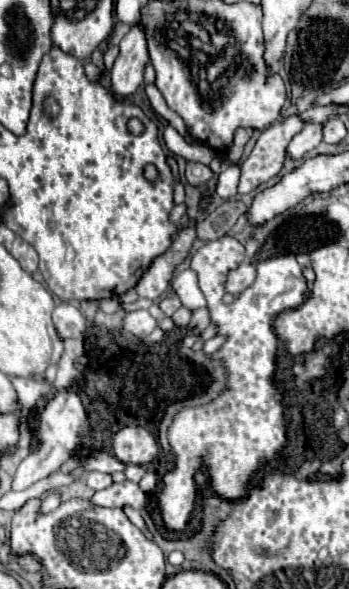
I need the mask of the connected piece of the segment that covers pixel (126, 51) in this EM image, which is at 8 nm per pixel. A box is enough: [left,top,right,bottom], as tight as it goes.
[112,22,148,96]

